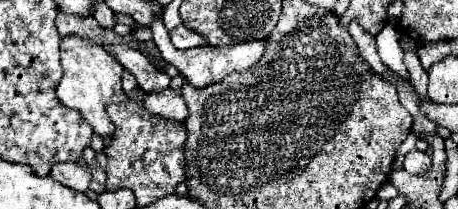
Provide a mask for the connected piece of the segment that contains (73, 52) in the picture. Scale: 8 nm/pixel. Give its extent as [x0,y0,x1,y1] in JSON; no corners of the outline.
[56,37,126,137]

